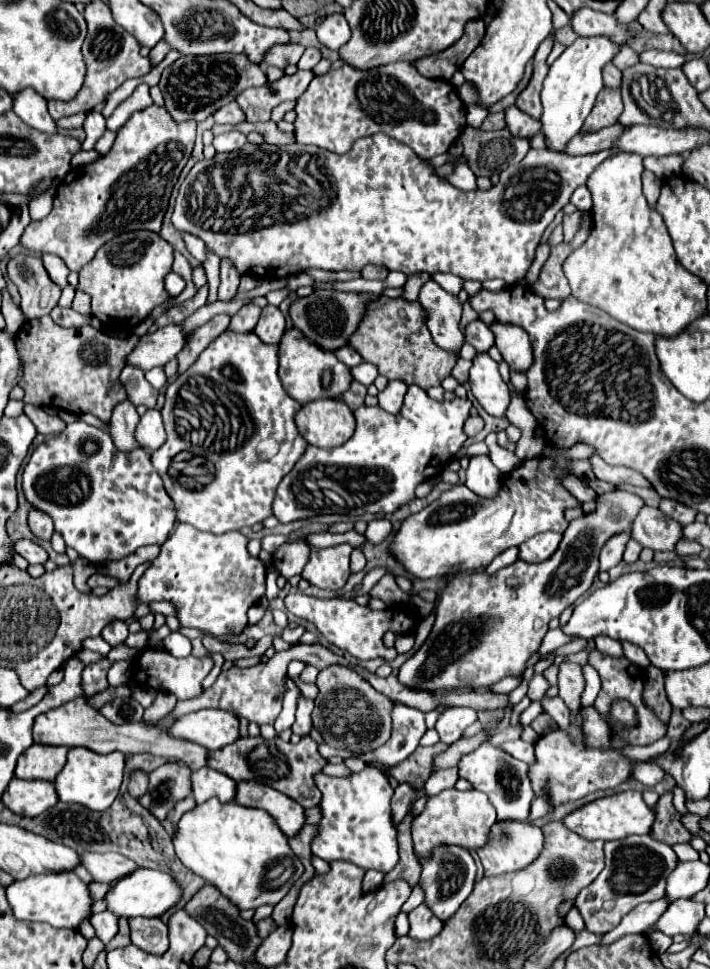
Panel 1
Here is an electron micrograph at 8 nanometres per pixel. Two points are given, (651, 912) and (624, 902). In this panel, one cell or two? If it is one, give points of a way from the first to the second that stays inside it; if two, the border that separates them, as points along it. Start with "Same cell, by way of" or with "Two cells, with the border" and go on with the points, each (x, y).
Two cells, with the border (602, 938), (603, 935), (615, 929), (623, 920), (623, 917), (631, 909), (639, 905), (639, 903), (656, 901), (661, 899), (662, 896), (666, 896)

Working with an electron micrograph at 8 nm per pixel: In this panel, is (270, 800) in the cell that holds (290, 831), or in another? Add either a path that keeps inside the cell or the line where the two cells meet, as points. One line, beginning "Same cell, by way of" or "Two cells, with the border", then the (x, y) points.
Same cell, by way of (283, 816)

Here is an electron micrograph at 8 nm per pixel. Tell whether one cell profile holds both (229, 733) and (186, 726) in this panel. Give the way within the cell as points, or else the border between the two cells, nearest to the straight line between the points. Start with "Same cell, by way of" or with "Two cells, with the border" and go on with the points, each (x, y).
Same cell, by way of (230, 737)

